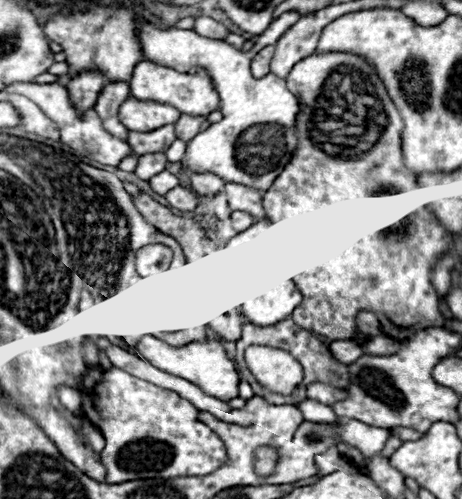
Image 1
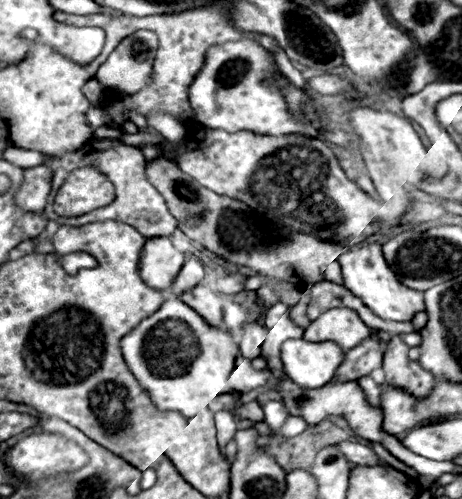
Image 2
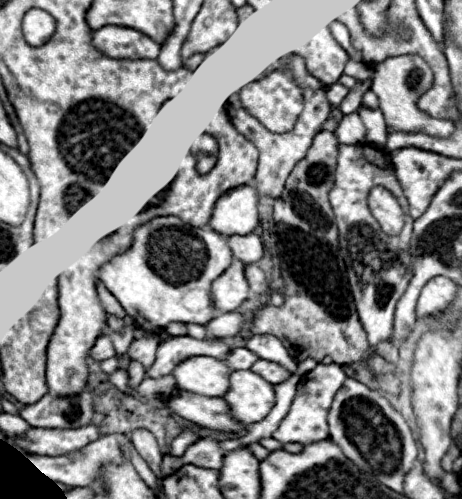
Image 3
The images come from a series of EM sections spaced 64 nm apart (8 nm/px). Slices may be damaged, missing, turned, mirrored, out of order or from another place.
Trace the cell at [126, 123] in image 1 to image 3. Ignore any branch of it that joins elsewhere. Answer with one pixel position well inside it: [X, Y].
[252, 397]

